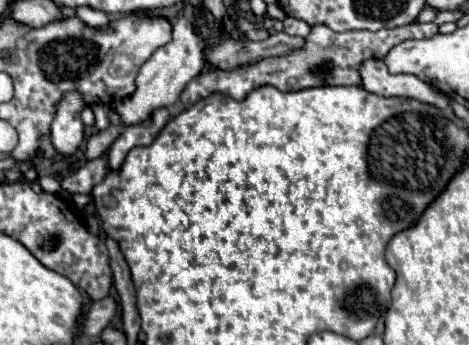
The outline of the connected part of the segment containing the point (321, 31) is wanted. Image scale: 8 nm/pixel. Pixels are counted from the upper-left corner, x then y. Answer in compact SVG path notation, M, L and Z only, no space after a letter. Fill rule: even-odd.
M413 22L407 26L397 26L397 28L383 28L379 32L333 32L327 26L313 26L309 36L305 38L303 48L293 48L293 52L285 56L273 56L273 58L261 58L251 64L243 64L233 70L219 70L219 68L209 68L205 74L201 72L197 78L193 78L187 86L185 92L181 92L179 102L183 106L191 106L203 98L207 98L213 92L223 92L235 100L243 100L253 88L259 88L263 84L271 84L283 92L287 90L303 90L303 88L313 88L313 86L361 86L361 64L365 60L381 60L387 56L387 52L401 44L403 40L415 38L433 38L439 34L439 26L435 22Z

